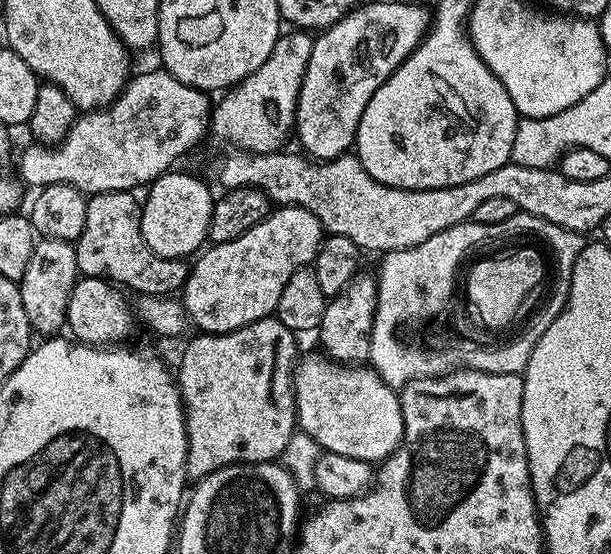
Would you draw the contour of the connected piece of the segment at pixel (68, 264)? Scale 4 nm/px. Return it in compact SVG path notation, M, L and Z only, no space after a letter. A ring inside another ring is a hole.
M50 237L37 240L30 255L30 263L26 263L26 275L22 275L18 283L22 295L22 307L26 307L28 321L37 334L56 335L61 332L60 328L62 330L65 328L68 299L77 280L75 244Z

